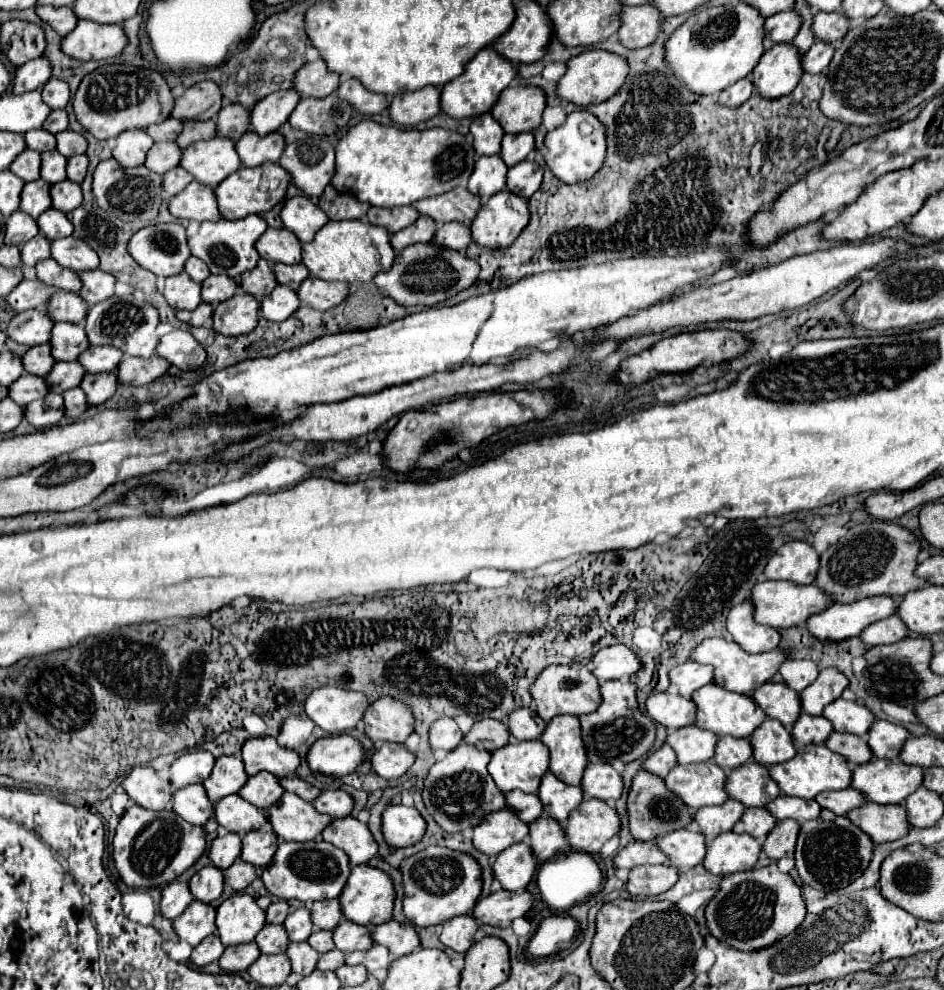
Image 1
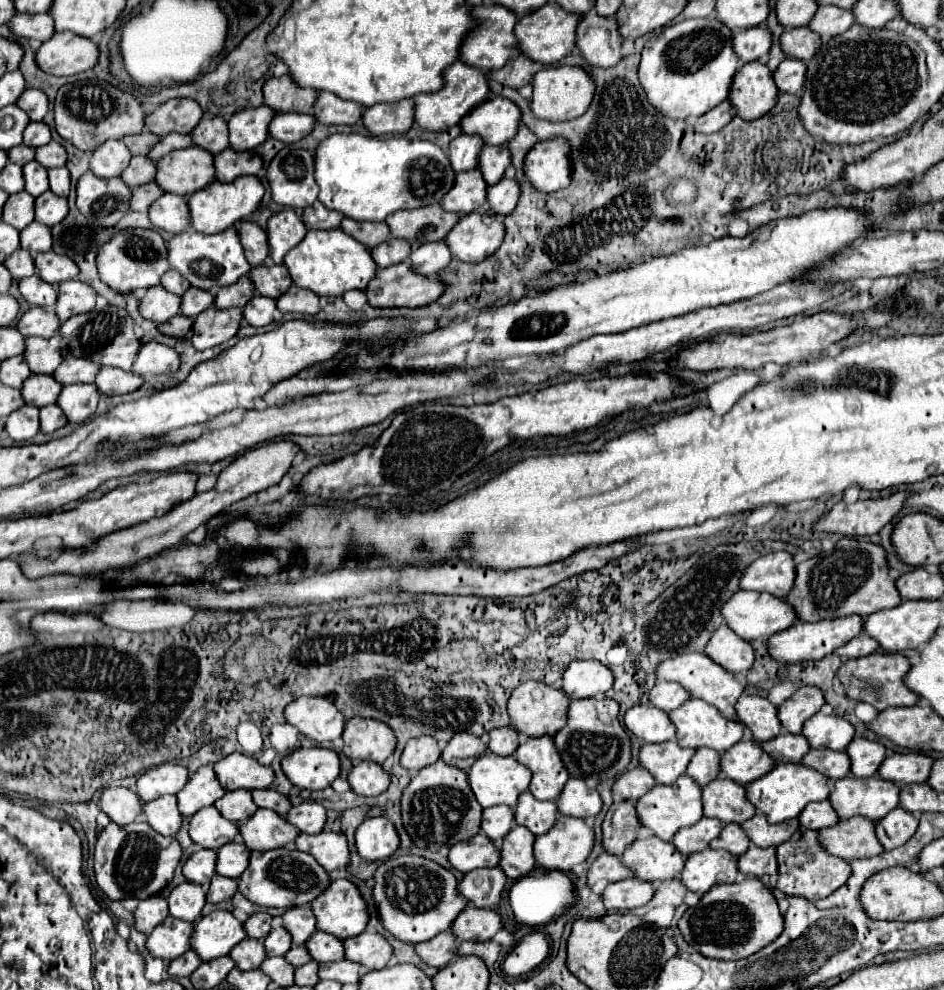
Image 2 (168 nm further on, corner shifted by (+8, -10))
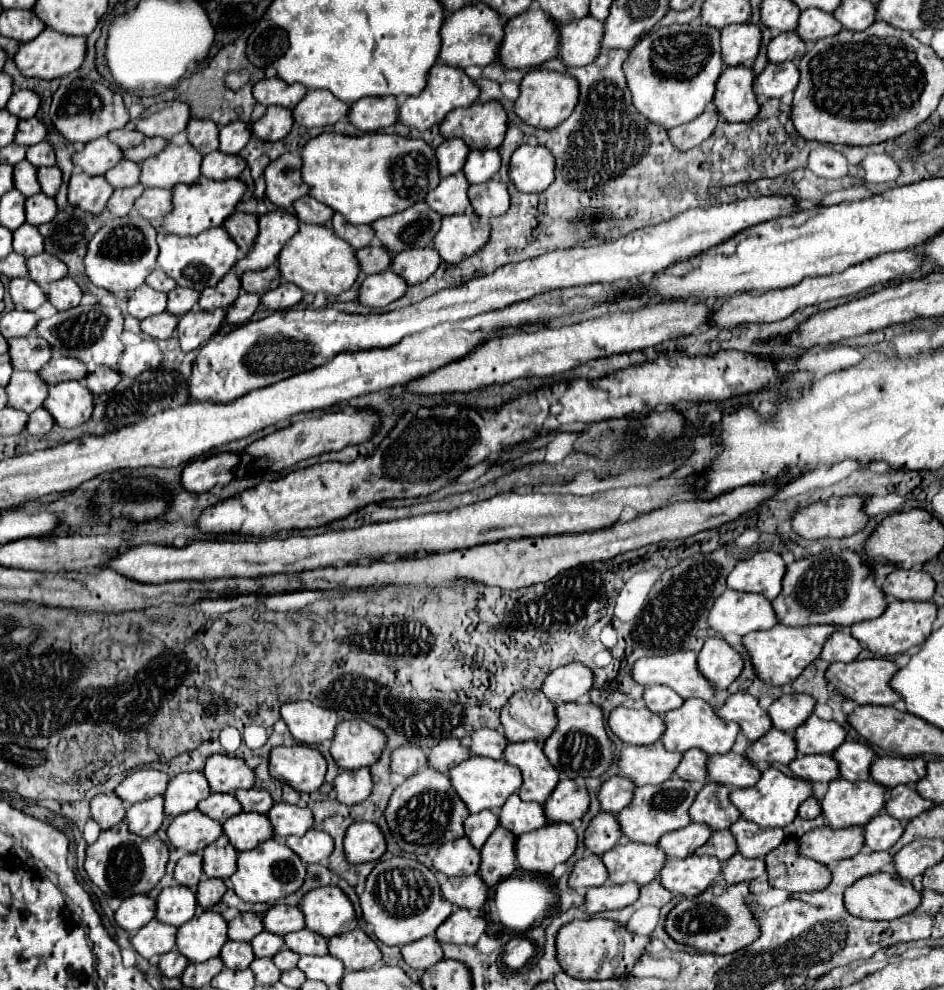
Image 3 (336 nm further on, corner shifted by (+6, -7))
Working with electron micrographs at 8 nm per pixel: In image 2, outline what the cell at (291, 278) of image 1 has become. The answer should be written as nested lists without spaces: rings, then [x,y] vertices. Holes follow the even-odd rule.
[[[259,265],[251,269],[251,281],[259,295],[277,299],[291,287],[291,277],[283,265]]]

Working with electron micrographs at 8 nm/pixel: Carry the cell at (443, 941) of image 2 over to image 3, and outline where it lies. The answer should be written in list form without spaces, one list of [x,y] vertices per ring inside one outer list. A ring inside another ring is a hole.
[[[425,936],[421,940],[405,944],[401,948],[401,954],[403,954],[405,962],[411,968],[415,968],[415,970],[427,970],[433,964],[437,964],[437,960],[443,958],[443,946],[439,944],[437,938]]]

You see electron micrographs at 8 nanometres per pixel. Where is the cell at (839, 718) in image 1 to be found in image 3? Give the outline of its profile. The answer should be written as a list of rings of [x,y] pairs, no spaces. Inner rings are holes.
[[[811,714],[793,736],[799,754],[833,754],[845,742],[847,732],[835,720],[821,720]]]

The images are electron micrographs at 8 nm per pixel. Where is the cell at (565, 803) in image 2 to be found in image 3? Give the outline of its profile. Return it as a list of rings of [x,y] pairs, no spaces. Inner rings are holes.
[[[571,778],[559,780],[557,788],[545,802],[545,814],[547,820],[553,822],[573,822],[583,818],[583,814],[589,810],[591,798],[585,786],[579,786]]]

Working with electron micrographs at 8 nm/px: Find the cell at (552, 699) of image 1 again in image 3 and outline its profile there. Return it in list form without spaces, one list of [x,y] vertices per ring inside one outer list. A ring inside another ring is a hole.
[[[519,690],[503,706],[501,724],[509,742],[545,742],[557,726],[555,704],[541,690]]]

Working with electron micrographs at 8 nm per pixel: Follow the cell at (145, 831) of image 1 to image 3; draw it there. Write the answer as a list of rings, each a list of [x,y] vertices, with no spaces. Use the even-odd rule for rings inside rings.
[[[121,822],[109,830],[103,830],[95,844],[87,848],[85,872],[89,874],[91,882],[99,886],[107,896],[129,898],[133,894],[147,894],[147,884],[153,888],[165,876],[165,868],[169,862],[169,848],[167,844],[157,838],[143,838],[129,832],[127,824]]]

